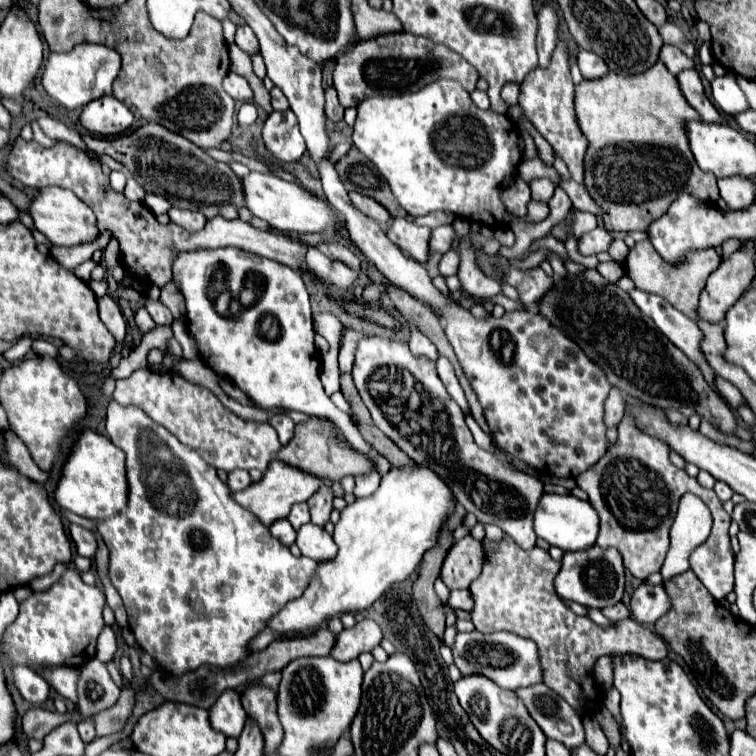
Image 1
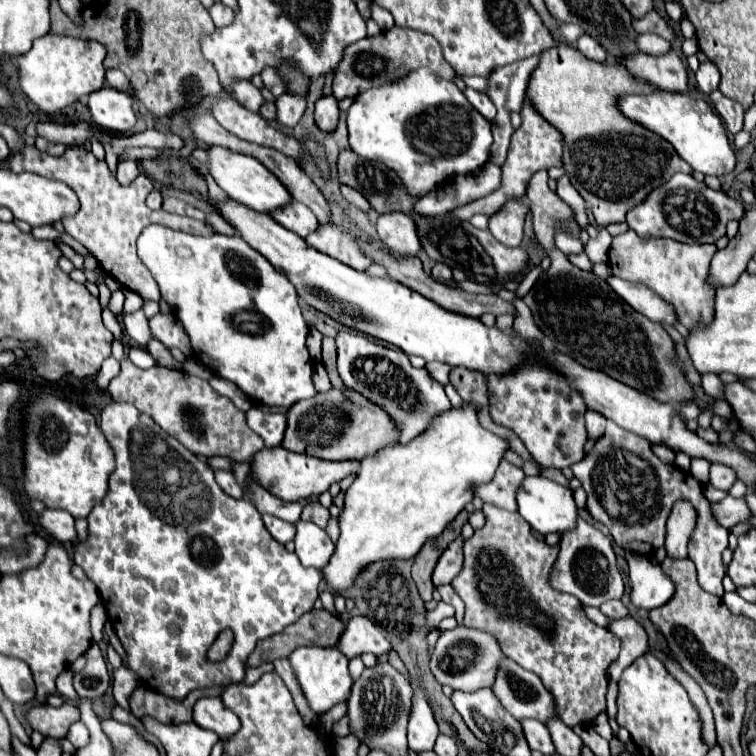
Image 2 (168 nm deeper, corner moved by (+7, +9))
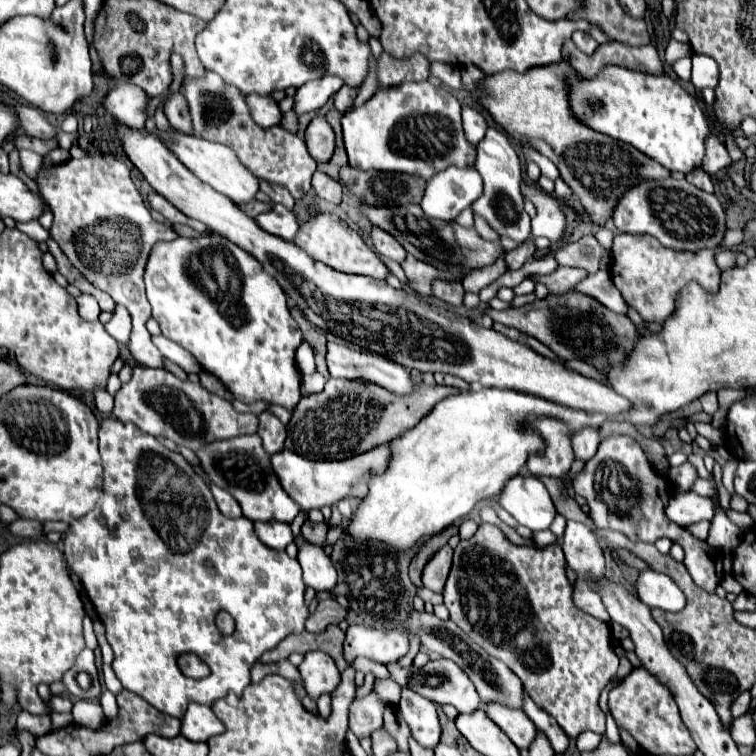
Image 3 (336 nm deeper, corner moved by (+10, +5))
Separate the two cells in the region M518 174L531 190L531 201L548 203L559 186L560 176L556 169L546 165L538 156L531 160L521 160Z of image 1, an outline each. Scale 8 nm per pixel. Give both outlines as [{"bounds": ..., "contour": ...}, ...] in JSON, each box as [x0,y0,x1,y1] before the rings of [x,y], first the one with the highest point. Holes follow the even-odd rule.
[{"bounds":[518,157,560,186],"contour":[[[540,157],[532,158],[531,160],[521,160],[518,165],[518,174],[529,184],[535,178],[548,178],[554,182],[554,185],[559,186],[560,176],[553,166],[548,166]]]},{"bounds":[528,178,556,203],"contour":[[[535,178],[528,184],[531,190],[531,201],[548,203],[553,196],[556,186],[548,178]]]}]

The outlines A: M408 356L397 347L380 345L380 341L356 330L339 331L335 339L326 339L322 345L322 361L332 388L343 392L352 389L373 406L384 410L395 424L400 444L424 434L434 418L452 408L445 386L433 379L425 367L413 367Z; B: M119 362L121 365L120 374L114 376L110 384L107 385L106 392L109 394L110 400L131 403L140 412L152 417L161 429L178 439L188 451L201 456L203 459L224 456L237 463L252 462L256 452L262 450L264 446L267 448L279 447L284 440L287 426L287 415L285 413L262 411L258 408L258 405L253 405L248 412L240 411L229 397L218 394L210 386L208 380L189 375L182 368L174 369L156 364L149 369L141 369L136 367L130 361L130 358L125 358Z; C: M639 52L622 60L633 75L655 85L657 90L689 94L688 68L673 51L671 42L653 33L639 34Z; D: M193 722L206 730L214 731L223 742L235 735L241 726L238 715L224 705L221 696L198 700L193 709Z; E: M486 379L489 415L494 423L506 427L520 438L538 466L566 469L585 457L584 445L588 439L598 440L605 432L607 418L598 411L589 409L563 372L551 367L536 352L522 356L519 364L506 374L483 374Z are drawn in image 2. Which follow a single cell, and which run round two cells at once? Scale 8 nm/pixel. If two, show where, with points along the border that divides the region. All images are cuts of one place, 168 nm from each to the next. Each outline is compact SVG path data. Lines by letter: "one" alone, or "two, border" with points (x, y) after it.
A: two, border (335, 339), (336, 367), (339, 377), (347, 389)
B: two, border (245, 412), (246, 423), (263, 440), (265, 445)
C: two, border (672, 51), (670, 50), (658, 56), (639, 52)
D: one
E: two, border (588, 410), (584, 414), (584, 424), (589, 438)

